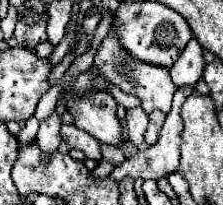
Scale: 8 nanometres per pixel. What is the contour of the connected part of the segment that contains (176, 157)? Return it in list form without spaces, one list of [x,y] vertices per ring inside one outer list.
[[[186,85],[186,87],[178,87],[178,91],[174,93],[174,101],[172,101],[172,109],[168,111],[166,115],[166,121],[164,121],[164,127],[160,131],[160,137],[156,141],[156,145],[152,147],[142,147],[138,149],[132,157],[128,157],[122,165],[114,167],[112,171],[112,179],[120,181],[122,177],[134,177],[134,179],[160,179],[160,177],[166,177],[170,175],[176,167],[178,167],[178,161],[180,161],[180,137],[182,137],[182,117],[180,117],[180,107],[182,103],[186,101],[186,97],[190,97],[194,93],[194,87],[192,85]]]

